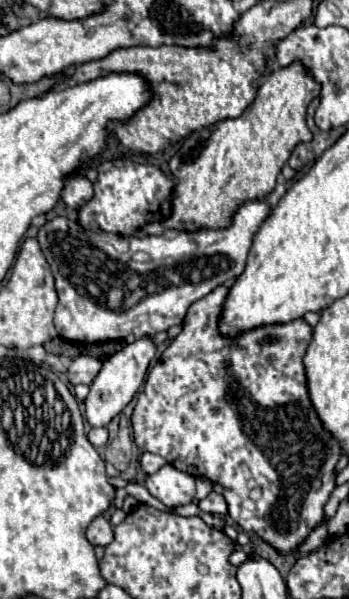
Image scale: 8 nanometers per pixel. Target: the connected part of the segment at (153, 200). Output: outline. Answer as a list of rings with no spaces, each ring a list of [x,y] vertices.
[[[106,161],[98,167],[98,179],[94,183],[94,197],[78,209],[78,223],[84,229],[98,225],[102,231],[118,233],[118,235],[132,235],[140,227],[152,221],[162,221],[164,211],[162,205],[168,205],[168,215],[172,209],[172,193],[174,181],[170,181],[162,169],[154,165],[142,165],[134,161]]]

